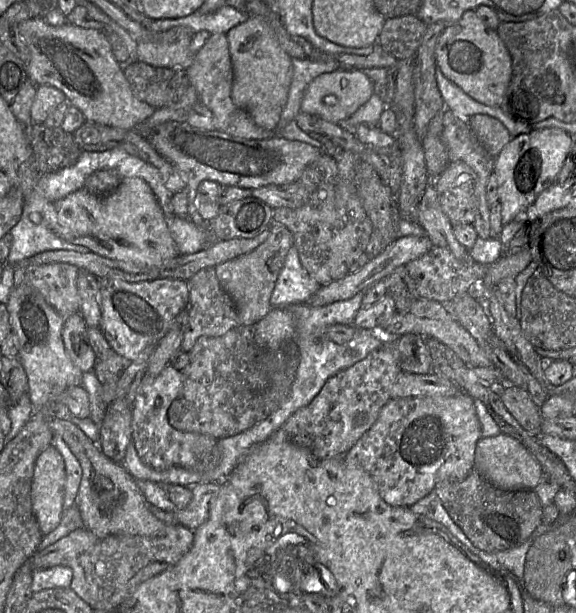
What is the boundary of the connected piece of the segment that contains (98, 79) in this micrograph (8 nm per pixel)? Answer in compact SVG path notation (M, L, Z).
M41 17L23 20L17 24L17 29L30 51L30 59L24 63L28 79L35 85L49 85L62 91L67 102L78 108L87 122L132 130L157 110L135 97L102 31L79 27L69 22L52 26Z

